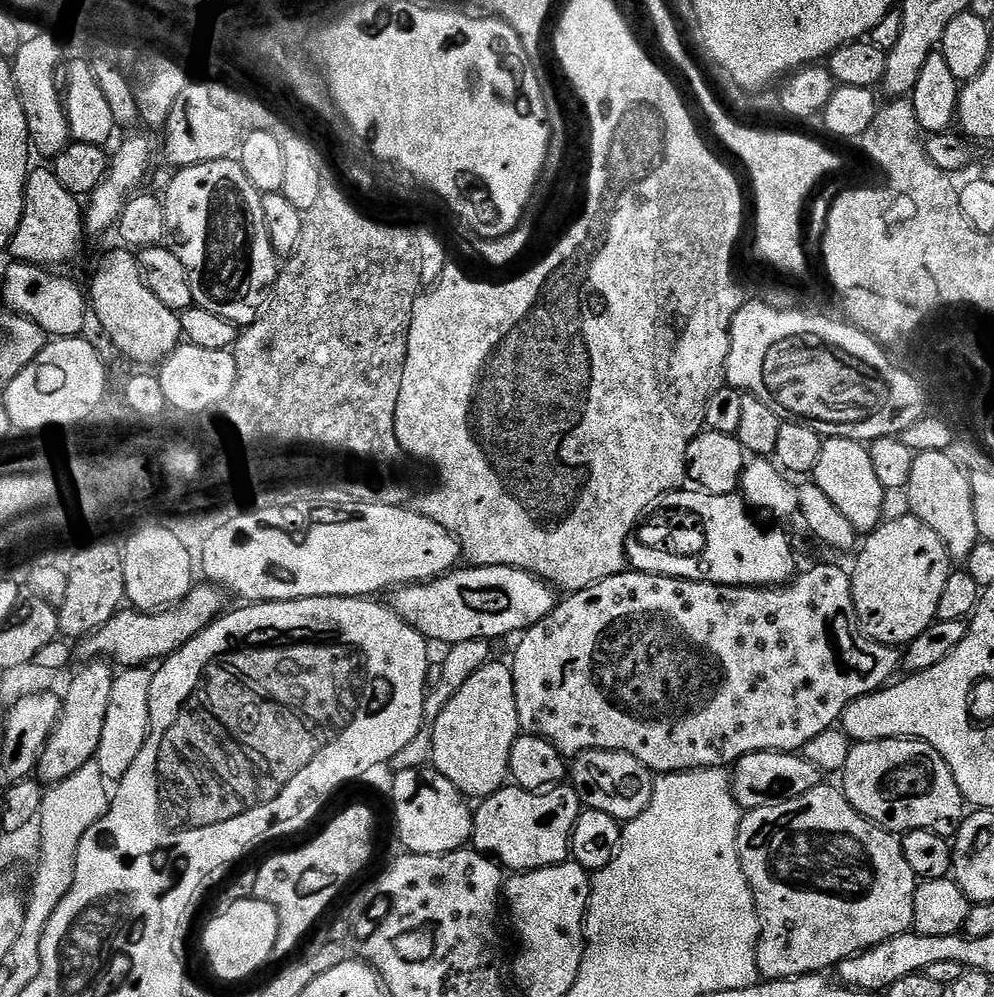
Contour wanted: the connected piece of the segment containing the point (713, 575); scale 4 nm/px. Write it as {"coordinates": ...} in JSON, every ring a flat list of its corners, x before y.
{"coordinates":[[703,490,688,491,668,492,656,500,655,506,683,505,684,508,695,509,695,512,699,512,700,516,703,516,708,527,707,555,704,560,703,573,698,572,697,564,688,560,688,556,676,556,676,552,666,554,666,556,650,556,650,550,635,548,633,544,629,543,626,560,635,571,655,576,676,576,680,580,707,580,710,584,733,586,779,586,789,583,797,575,798,567,796,568,796,556,792,553,791,542,780,532,767,532,766,529,759,528,752,521,751,514,748,513,749,505,739,495,717,496]]}

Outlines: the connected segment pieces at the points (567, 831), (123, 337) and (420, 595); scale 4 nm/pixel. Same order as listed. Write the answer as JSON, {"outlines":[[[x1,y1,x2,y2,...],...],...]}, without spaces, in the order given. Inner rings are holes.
{"outlines":[[[505,786,477,804,480,805,475,805,472,817,471,847,492,857,509,873,533,872,569,859,572,831,582,811,575,788,557,786,543,792,528,792,525,788]],[[131,251,112,252,96,268,90,288,90,308,96,311,96,320,112,339,115,351,126,356,133,365,159,365,182,343,180,317,167,308,150,290,142,275,139,259]],[[460,566,427,584,403,585,391,596,392,611,422,633,425,640,437,640,443,646,471,640,495,642,499,636,508,636,511,632,523,634,539,620,545,620,558,603,552,585,530,572,510,566]]]}

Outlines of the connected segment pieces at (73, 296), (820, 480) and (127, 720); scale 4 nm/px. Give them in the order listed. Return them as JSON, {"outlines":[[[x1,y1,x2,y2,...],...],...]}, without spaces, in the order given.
{"outlines":[[[9,263,4,272,3,307,30,318,52,338,80,336,84,328,84,308,86,312,86,292,72,280,63,280,60,274,34,264]],[[833,436,824,440,822,454,818,454,818,466,814,473,814,482,838,506,838,510,854,526,858,534,867,534,879,528,885,519,884,496,886,489,874,471,870,463,868,444,850,438,838,438]],[[147,667,124,668,113,679,110,690,110,707,106,709,106,726,102,726,102,742,98,742,94,761,101,767,104,779,118,782,134,766,134,758,142,750,150,727,150,686,153,673]]]}

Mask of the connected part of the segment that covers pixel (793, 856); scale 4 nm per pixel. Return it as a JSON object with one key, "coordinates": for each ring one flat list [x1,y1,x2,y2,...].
{"coordinates":[[821,786,802,794,802,798,790,798,790,802,778,802,778,806,762,806,743,813,738,838,738,858,742,874,746,874,746,882,754,894,756,913,760,919,760,945,758,946,758,970,761,977,766,980,793,980,796,976,811,976,824,974,835,969,846,958,856,956,860,952,870,950,882,942,886,942,895,936,912,928,914,918,914,894,918,878,910,865,906,863,906,854,902,854,900,840,893,833,879,828,874,822,870,822,844,796,839,787,827,788]]}

